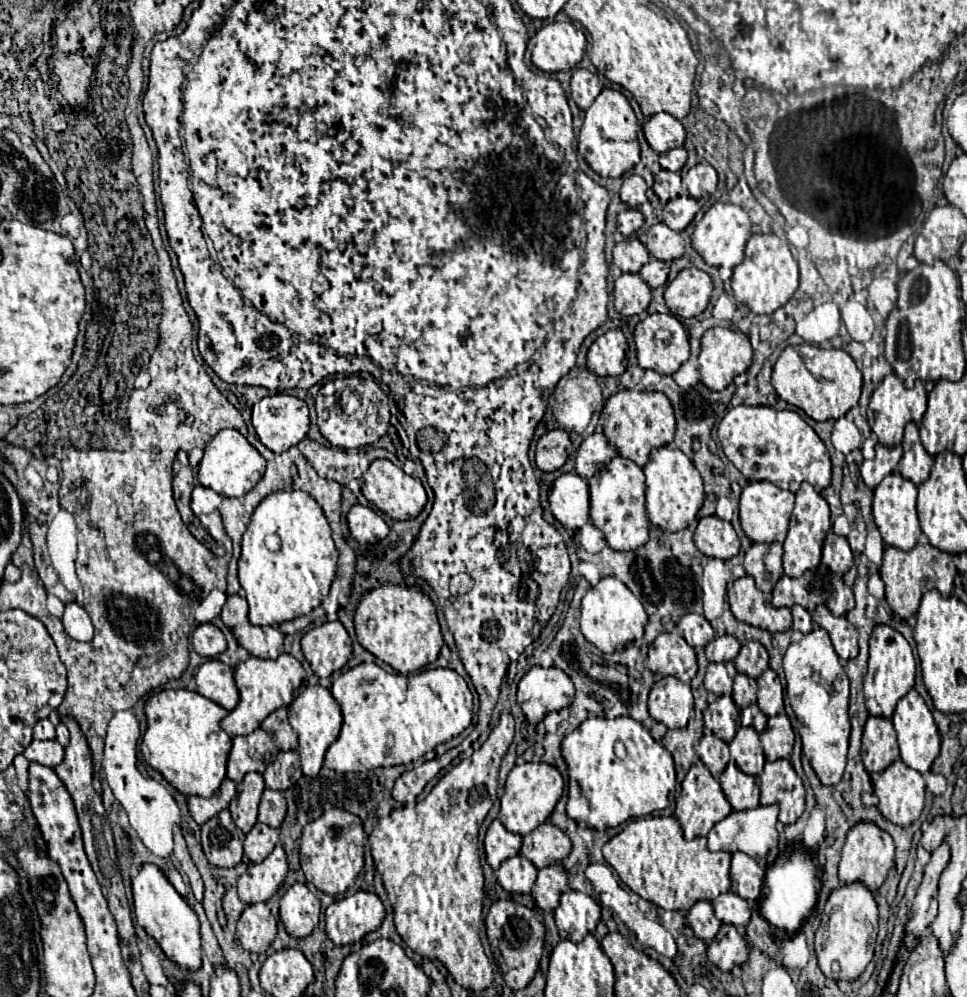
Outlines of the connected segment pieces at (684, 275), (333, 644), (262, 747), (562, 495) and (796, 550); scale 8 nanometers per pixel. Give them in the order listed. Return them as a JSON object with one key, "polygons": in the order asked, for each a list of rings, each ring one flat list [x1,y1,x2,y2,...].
{"polygons":[[[688,267,666,287,664,299,672,315,696,317,700,315,712,297,712,279,708,273]],[[340,621,322,623,302,635,302,653,312,665,312,671,326,679,348,663,352,641]],[[256,729,246,737,232,739,232,751,228,757,228,779,240,783,242,777,250,771,264,773,266,763,278,753,274,741,262,731]],[[574,471,554,481,548,501,552,515,568,529,580,529,590,519,588,483]],[[802,483,798,493,796,493,796,507,794,507,794,525,790,525,788,529,788,537,784,541,784,573,788,577,800,577,804,571,816,569,820,559,822,559,822,543,826,533,832,529,832,521,830,521,830,507,826,503,826,499,814,491,814,487,810,483]]]}

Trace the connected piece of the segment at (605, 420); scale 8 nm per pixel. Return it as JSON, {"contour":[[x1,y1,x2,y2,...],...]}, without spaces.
{"contour":[[618,391,616,395,608,397,604,403,600,423,604,427,604,435,608,437,610,443,618,449,618,453,626,459,632,459,638,467,644,467,648,461,648,455,654,447,670,445,676,433,676,419,674,419,674,409,670,399,664,393,652,391]]}

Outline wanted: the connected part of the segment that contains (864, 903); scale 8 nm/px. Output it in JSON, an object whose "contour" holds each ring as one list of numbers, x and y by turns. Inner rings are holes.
{"contour":[[850,883,838,887,822,913,822,925,816,931,814,951,816,961,822,973,834,981,856,981,868,967,874,957,878,933,878,907,874,901,874,893,866,889,862,883]]}

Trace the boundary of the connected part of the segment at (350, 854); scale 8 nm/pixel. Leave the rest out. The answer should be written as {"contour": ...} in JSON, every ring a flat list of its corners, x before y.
{"contour":[[334,807,324,811,318,819,310,821,302,829,300,837,300,865,308,883,326,895,340,897,348,887,354,885,358,873,364,867,364,829,360,817,346,809]]}

